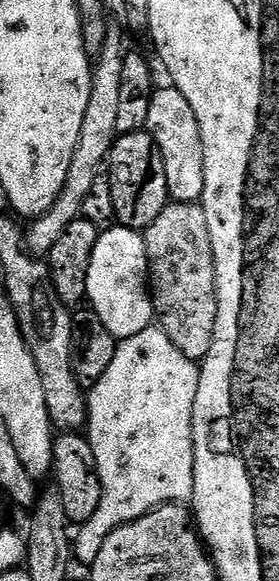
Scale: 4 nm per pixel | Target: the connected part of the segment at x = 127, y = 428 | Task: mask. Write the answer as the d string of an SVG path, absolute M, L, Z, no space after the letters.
M160 326L118 342L115 361L87 391L87 438L103 497L91 521L76 528L71 543L76 562L91 565L115 529L162 503L192 500L193 406L200 376L200 366L179 353Z

